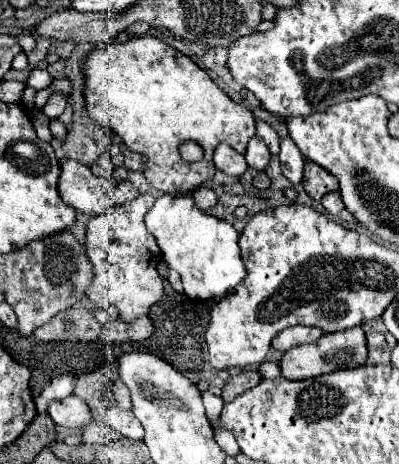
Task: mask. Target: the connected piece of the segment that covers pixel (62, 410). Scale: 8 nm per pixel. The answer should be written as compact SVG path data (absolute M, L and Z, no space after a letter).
M67 396L67 400L51 404L49 416L53 418L55 424L71 428L71 430L77 430L77 428L83 430L85 426L93 422L89 406L77 396Z

